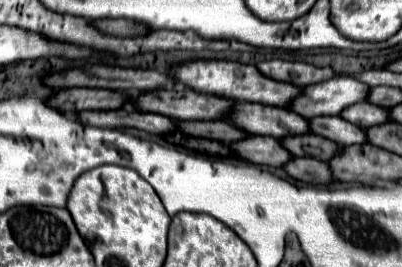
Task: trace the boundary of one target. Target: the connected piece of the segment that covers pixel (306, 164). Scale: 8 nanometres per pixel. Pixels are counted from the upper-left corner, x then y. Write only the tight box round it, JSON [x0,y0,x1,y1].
[283,158,333,184]

